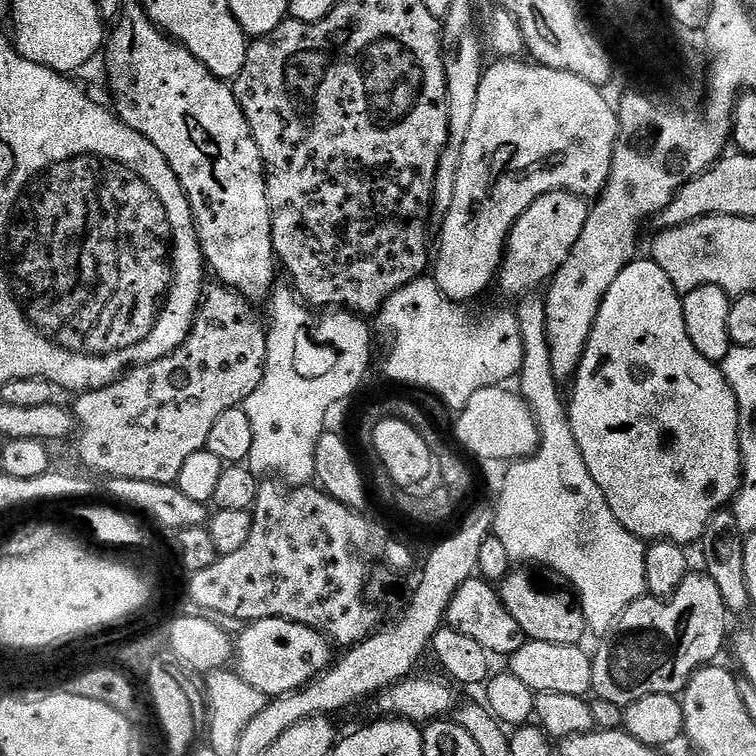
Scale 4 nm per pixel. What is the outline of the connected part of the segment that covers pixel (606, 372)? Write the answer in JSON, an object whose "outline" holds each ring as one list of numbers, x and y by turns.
{"outline":[[637,258,626,265,622,274,614,278,614,286,606,290,606,298,598,310,598,318,594,322,594,330,584,347,584,357,580,368,576,371,572,388,572,400,567,401,570,426,574,430,574,438,582,450,582,458,590,470,590,478,598,482,598,490,606,494,606,502,610,502,610,510,614,510,614,518,626,526,630,534,634,534,645,542,670,540,681,546,697,543,703,537,708,523,725,511,735,501,740,491,740,477,744,474,740,439,738,438,738,402,734,398,734,390,730,382,726,382,724,369,719,363,702,358,698,350,694,350,694,342,690,342,690,334,686,334,686,318,684,317,684,301,681,293,666,278,666,270,658,266,651,258]]}

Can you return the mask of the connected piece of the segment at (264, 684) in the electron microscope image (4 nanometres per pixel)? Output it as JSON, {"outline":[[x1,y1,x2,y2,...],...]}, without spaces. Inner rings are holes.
{"outline":[[275,616,253,620,235,641,234,671,267,698,285,696,316,680,334,663,334,645,310,626],[236,664,236,665,235,665]]}

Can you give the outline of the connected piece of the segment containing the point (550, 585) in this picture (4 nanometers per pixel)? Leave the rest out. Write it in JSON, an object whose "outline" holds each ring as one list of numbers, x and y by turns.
{"outline":[[543,566,513,567,505,580,499,581,498,591,500,600,506,606,506,610,510,610,510,615,518,622,518,626,522,626,528,640,579,645,581,643,580,639,589,635,588,623,584,617,584,611,580,609,580,601,576,593,572,591,564,577,554,571]]}

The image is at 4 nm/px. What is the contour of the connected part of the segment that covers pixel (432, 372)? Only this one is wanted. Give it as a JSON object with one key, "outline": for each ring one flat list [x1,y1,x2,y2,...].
{"outline":[[421,278,402,286,387,302,381,306,378,320,384,323,386,331,392,335,392,349,388,352,388,361,384,372,400,384,413,384,416,388,425,388,433,392,440,400,445,400,453,410,459,410,478,394,478,390,499,388,507,385,507,380,515,381,520,374,524,343,522,330,518,326,515,311,496,312,493,316,484,316,475,320,463,312,459,303,453,302,442,294,435,279]]}

